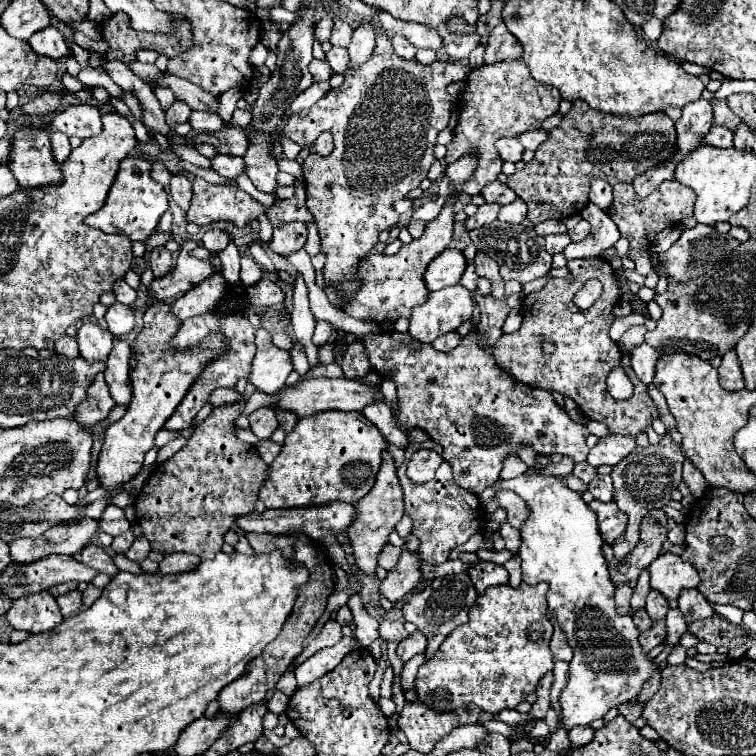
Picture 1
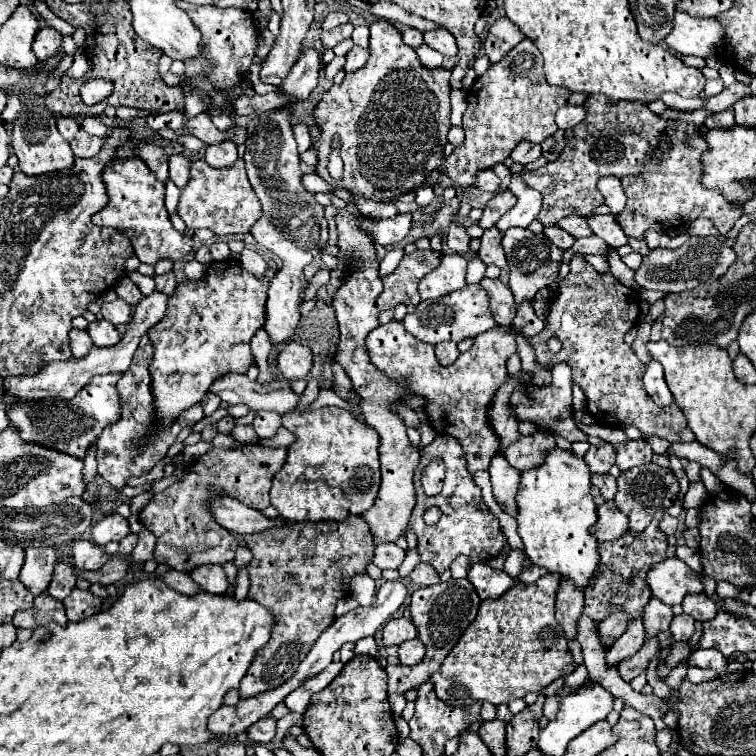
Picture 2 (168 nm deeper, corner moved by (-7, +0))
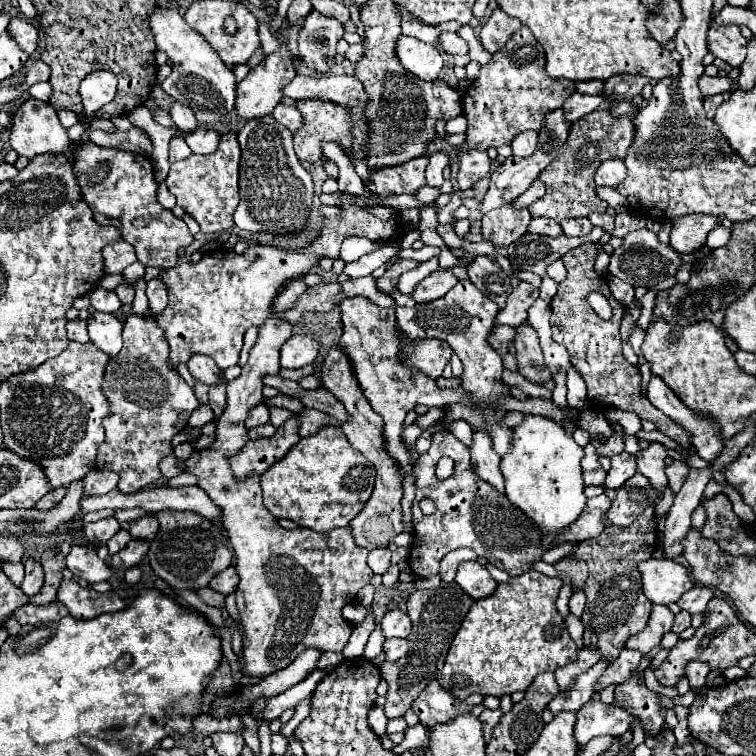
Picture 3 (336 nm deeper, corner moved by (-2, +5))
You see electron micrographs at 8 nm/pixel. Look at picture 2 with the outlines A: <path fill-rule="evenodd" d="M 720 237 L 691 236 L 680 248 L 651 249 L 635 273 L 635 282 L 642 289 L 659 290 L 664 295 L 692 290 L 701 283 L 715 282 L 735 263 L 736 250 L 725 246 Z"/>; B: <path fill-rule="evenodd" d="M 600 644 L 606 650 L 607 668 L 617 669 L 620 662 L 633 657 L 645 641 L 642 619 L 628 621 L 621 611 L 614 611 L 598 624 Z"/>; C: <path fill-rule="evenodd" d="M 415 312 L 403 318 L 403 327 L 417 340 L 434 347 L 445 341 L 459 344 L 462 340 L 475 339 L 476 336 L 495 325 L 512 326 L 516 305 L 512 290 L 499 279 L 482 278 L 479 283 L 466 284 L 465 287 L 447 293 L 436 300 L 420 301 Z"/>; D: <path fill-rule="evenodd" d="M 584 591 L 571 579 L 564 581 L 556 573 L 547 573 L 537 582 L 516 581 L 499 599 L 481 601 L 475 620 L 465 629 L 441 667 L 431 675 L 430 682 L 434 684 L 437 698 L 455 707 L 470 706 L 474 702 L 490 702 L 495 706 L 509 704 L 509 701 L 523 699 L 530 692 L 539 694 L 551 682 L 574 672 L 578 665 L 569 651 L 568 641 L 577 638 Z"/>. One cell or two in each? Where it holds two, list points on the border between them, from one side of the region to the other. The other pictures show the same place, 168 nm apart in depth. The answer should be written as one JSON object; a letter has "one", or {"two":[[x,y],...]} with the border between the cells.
{"A":"one","B":{"two":[[629,622],[624,631],[607,650]]},"C":{"two":[[479,283],[487,295],[491,315],[496,324]]},"D":{"two":[[564,581],[557,588],[554,617],[562,628],[563,635],[567,641]]}}

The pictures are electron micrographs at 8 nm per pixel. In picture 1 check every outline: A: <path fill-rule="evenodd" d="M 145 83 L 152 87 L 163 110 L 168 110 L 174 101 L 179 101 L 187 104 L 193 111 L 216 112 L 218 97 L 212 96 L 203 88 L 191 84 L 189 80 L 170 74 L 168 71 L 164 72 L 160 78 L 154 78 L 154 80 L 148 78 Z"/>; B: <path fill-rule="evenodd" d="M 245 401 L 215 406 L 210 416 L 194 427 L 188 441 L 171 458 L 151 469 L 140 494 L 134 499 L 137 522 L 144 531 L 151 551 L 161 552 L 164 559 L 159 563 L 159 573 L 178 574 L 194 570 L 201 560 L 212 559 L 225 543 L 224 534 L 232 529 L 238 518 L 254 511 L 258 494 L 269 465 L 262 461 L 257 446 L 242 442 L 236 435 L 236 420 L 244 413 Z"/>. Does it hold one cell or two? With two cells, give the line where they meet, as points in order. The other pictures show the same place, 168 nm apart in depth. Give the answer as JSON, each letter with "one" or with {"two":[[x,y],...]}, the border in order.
{"A":{"two":[[153,89],[160,86],[166,87],[176,100]]},"B":{"two":[[164,555],[173,551],[188,551],[201,559]]}}

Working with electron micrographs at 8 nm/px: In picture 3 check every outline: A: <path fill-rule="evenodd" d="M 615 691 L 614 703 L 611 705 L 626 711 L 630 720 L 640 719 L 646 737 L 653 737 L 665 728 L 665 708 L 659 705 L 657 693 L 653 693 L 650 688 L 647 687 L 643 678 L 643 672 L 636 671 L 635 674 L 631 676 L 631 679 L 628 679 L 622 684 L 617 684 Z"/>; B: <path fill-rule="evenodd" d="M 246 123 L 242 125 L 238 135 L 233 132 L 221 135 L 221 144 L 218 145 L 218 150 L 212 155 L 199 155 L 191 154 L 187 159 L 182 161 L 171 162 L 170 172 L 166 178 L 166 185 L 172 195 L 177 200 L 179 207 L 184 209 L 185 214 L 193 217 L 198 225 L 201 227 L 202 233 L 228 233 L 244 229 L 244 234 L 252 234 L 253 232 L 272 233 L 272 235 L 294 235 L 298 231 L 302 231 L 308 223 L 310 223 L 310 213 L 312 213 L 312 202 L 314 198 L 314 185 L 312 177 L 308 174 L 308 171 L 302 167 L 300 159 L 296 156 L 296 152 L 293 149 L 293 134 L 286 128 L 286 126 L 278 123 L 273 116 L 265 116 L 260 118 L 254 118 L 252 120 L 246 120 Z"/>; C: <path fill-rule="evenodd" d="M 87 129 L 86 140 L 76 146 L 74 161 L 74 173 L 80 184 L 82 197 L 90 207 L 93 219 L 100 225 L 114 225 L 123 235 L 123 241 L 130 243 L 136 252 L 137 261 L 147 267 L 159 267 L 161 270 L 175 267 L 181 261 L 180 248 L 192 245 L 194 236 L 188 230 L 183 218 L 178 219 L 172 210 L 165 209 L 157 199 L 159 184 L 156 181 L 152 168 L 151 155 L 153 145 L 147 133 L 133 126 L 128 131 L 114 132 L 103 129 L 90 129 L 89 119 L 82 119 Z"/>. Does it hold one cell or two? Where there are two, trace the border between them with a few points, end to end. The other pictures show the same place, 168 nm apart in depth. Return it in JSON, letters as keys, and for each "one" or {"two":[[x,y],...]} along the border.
{"A":"one","B":{"two":[[237,135],[240,158],[238,161],[239,203],[232,216],[235,228]]},"C":{"two":[[86,139],[100,146],[138,152],[150,158]]}}

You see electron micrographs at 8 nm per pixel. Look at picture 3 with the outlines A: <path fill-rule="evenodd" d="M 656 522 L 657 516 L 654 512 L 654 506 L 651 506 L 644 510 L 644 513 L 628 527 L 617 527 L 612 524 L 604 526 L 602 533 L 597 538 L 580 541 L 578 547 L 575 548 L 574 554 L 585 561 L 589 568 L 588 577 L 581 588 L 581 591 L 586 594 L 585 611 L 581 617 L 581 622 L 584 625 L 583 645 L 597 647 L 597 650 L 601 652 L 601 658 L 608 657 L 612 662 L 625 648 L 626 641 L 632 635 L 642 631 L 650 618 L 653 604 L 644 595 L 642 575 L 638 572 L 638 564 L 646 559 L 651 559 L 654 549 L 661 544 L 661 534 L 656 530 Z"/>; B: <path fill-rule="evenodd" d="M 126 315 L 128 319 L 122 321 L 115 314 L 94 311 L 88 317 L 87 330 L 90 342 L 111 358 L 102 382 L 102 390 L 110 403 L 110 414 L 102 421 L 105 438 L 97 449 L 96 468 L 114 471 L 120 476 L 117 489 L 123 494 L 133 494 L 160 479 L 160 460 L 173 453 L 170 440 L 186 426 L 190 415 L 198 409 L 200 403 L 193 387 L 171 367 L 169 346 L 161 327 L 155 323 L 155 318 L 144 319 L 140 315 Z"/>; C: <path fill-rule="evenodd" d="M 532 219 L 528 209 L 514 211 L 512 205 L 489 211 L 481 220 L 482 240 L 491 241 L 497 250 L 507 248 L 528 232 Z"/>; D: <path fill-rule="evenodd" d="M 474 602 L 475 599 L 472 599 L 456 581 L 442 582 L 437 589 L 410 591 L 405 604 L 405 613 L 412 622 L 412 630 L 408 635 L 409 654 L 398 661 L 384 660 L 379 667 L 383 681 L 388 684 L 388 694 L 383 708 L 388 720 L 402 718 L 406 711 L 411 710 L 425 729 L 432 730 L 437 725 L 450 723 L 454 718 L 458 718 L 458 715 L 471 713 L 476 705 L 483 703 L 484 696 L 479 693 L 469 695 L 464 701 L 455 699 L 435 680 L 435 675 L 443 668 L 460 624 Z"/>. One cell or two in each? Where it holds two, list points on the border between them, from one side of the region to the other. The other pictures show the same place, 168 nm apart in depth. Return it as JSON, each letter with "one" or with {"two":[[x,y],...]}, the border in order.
{"A":"one","B":{"two":[[123,321],[122,345],[120,350],[111,358]]},"C":"one","D":{"two":[[434,680],[430,680],[417,695],[411,703],[411,709]]}}

